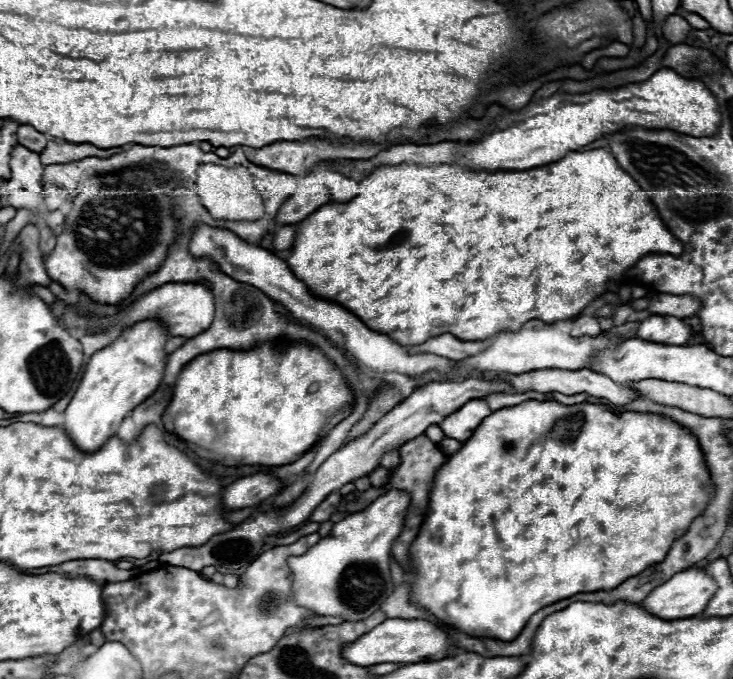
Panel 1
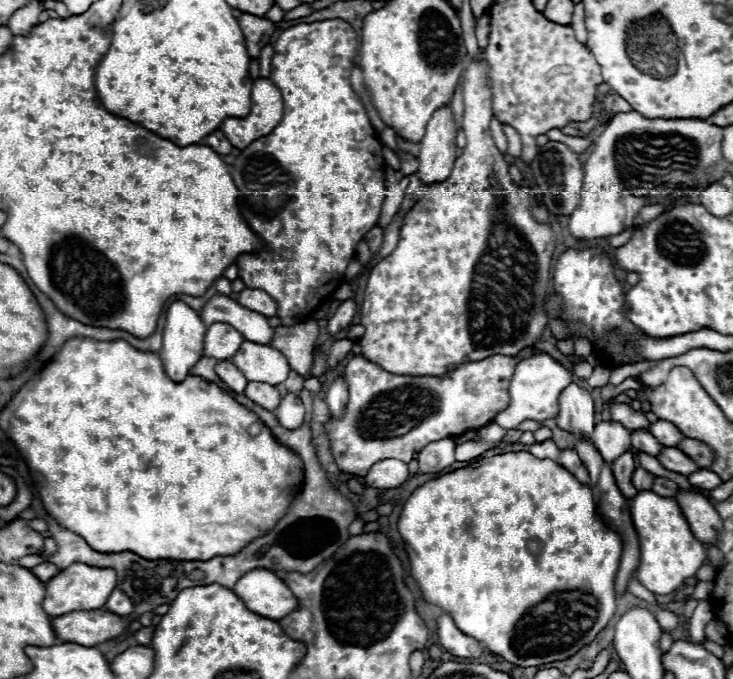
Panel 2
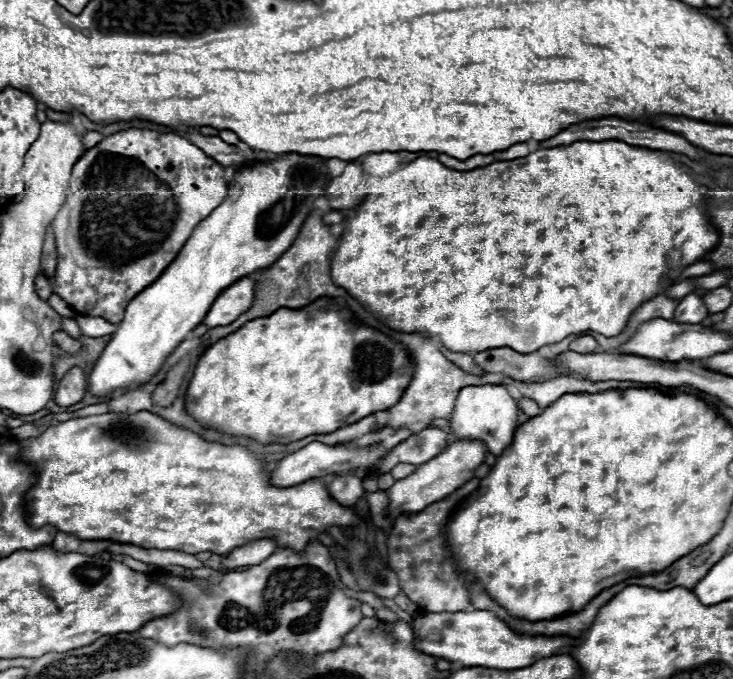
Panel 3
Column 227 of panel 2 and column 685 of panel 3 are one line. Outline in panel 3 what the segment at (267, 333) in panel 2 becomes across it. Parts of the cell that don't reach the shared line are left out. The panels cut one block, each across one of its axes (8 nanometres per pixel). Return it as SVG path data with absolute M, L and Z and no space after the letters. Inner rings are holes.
M690 292L688 296L684 296L674 312L674 320L682 324L700 324L706 316L708 316L708 308L702 300L702 294L698 292Z

